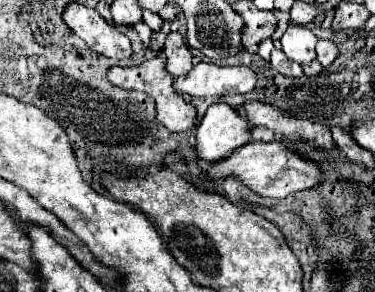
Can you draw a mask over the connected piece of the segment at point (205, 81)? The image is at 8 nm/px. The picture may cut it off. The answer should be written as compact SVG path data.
M196 64L186 76L174 80L174 90L198 98L206 96L234 96L248 94L256 86L256 74L248 66L216 66Z

